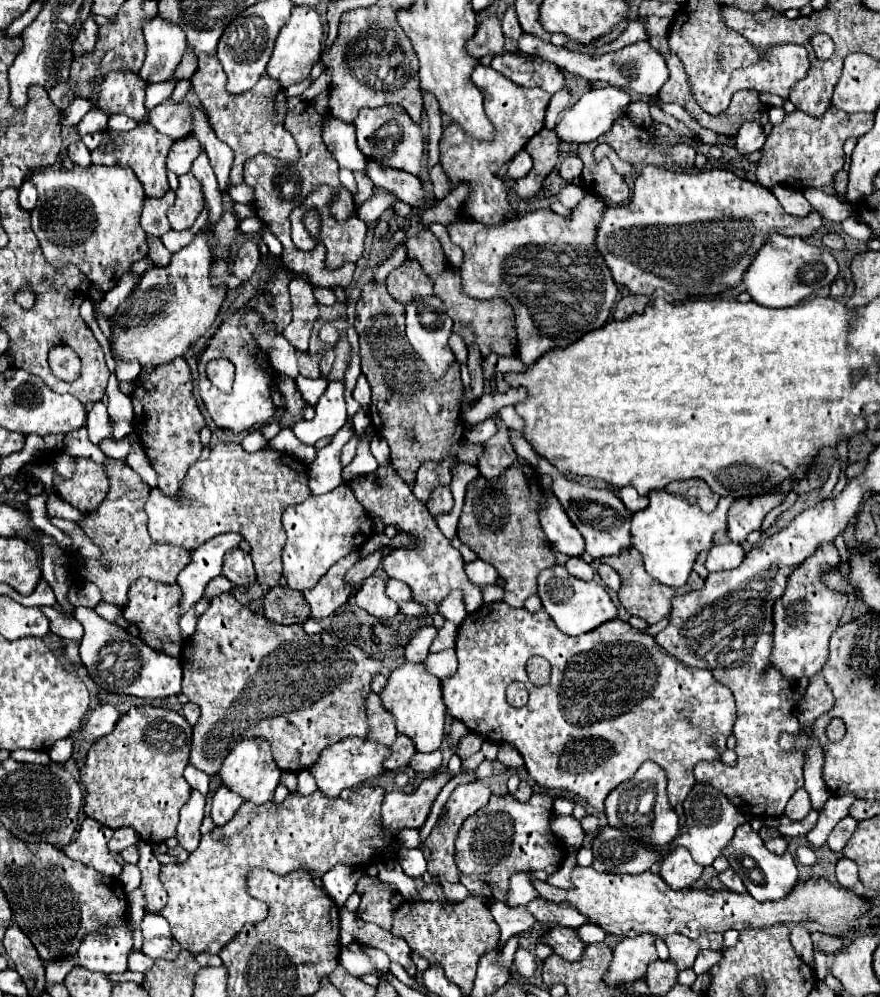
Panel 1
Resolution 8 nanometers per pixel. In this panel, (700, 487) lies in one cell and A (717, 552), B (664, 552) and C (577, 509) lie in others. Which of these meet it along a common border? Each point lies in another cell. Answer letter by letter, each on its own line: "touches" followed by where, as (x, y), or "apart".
A: apart
B: touches (691, 501)
C: apart

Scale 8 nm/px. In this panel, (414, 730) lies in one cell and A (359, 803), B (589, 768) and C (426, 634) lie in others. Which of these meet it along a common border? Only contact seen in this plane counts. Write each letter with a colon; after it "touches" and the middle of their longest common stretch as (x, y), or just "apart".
A: apart
B: touches (442, 697)
C: touches (412, 661)

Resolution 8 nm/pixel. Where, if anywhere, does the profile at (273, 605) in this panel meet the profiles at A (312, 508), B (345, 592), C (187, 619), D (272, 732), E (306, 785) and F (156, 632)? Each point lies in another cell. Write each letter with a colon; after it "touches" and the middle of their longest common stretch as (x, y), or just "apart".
A: touches (294, 589)
B: touches (307, 602)
C: apart
D: touches (279, 623)
E: apart
F: apart

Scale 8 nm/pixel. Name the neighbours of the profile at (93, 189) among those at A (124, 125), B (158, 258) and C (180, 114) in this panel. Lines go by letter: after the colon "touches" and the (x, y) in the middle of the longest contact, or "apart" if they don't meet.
A: apart
B: touches (147, 245)
C: apart

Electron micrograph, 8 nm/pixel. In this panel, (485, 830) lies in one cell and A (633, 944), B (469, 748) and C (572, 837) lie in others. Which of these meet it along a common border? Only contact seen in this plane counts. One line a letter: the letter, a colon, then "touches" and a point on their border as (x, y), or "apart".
A: apart
B: apart
C: touches (555, 835)

